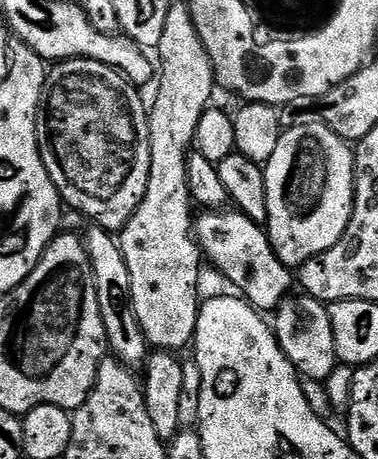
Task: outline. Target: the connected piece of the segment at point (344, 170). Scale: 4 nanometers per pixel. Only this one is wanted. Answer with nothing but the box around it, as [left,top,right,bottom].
[263,122,356,269]

